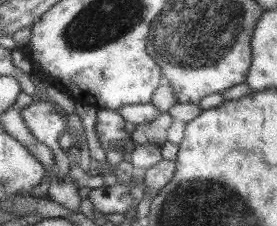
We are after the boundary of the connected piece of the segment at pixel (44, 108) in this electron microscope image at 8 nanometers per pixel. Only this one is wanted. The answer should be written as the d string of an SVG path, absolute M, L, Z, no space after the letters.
M36 99L20 109L21 120L27 129L41 144L51 150L56 167L56 175L63 179L68 173L71 161L58 145L57 138L65 131L65 119L55 111L55 107L44 99Z

